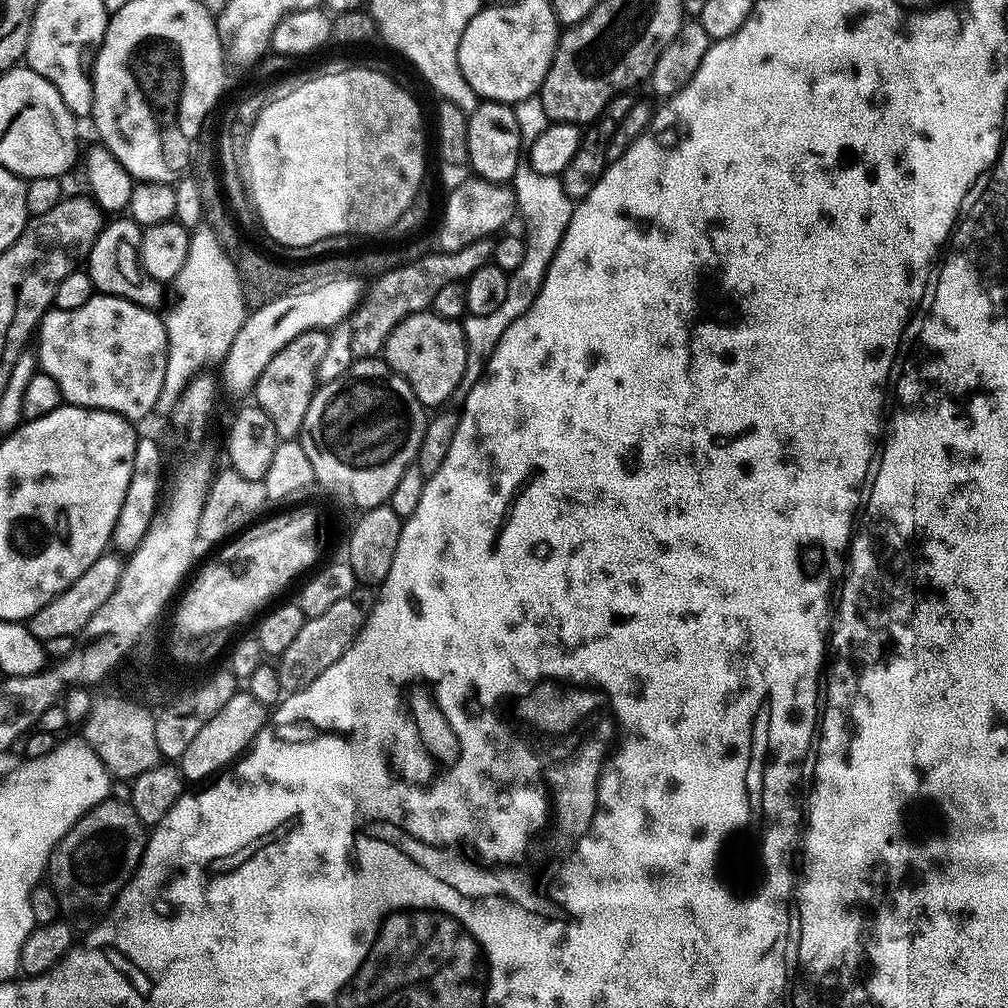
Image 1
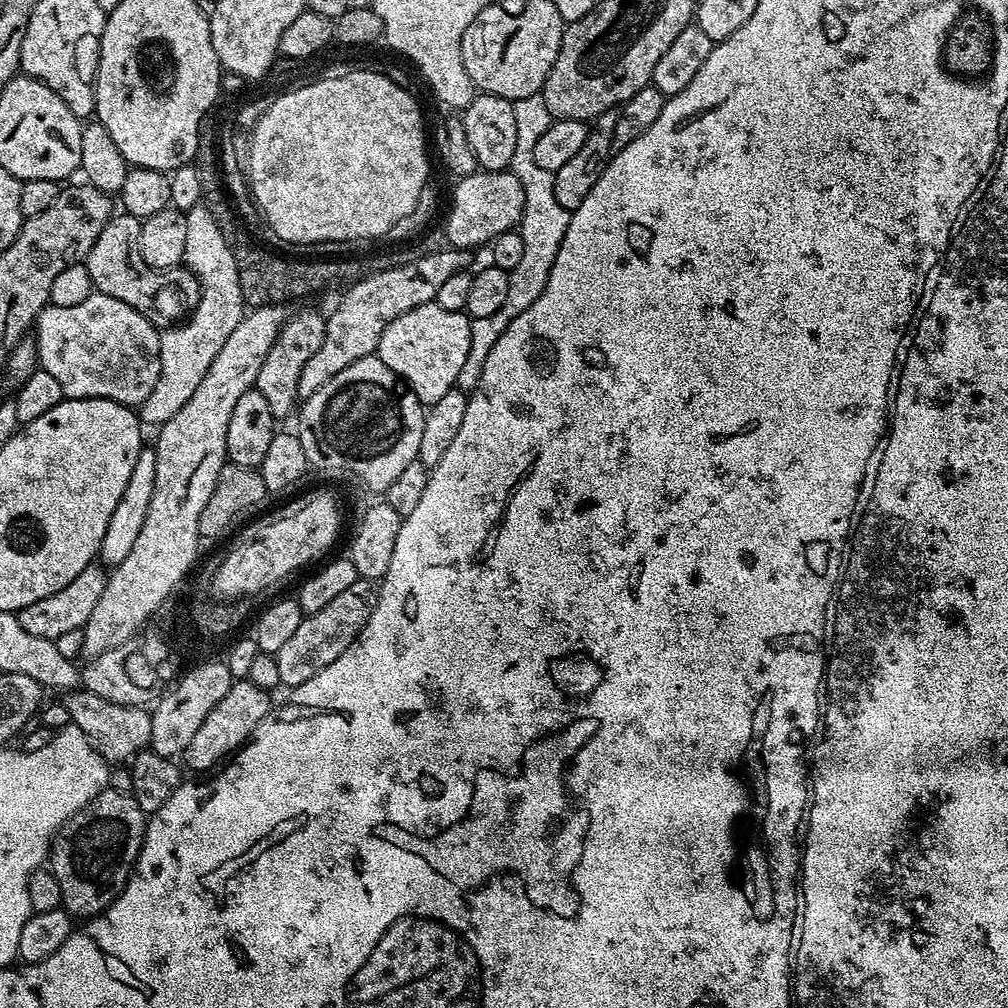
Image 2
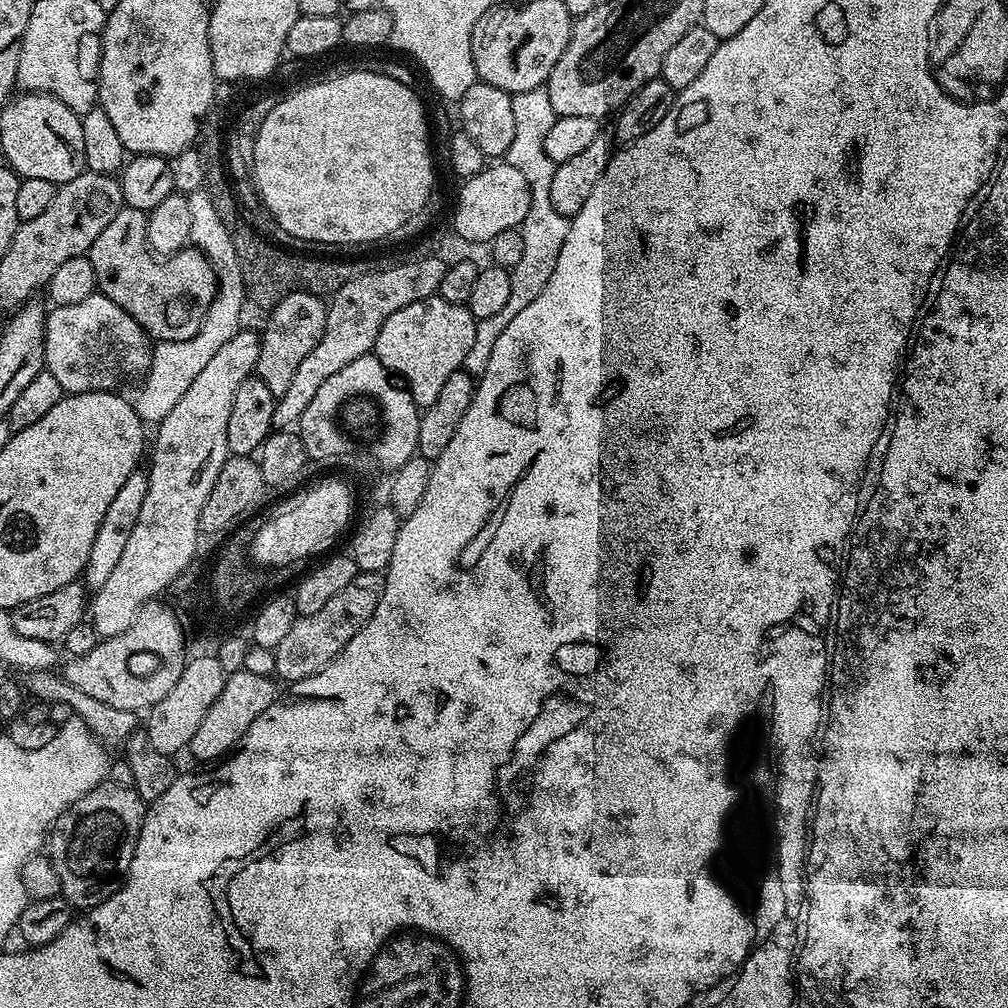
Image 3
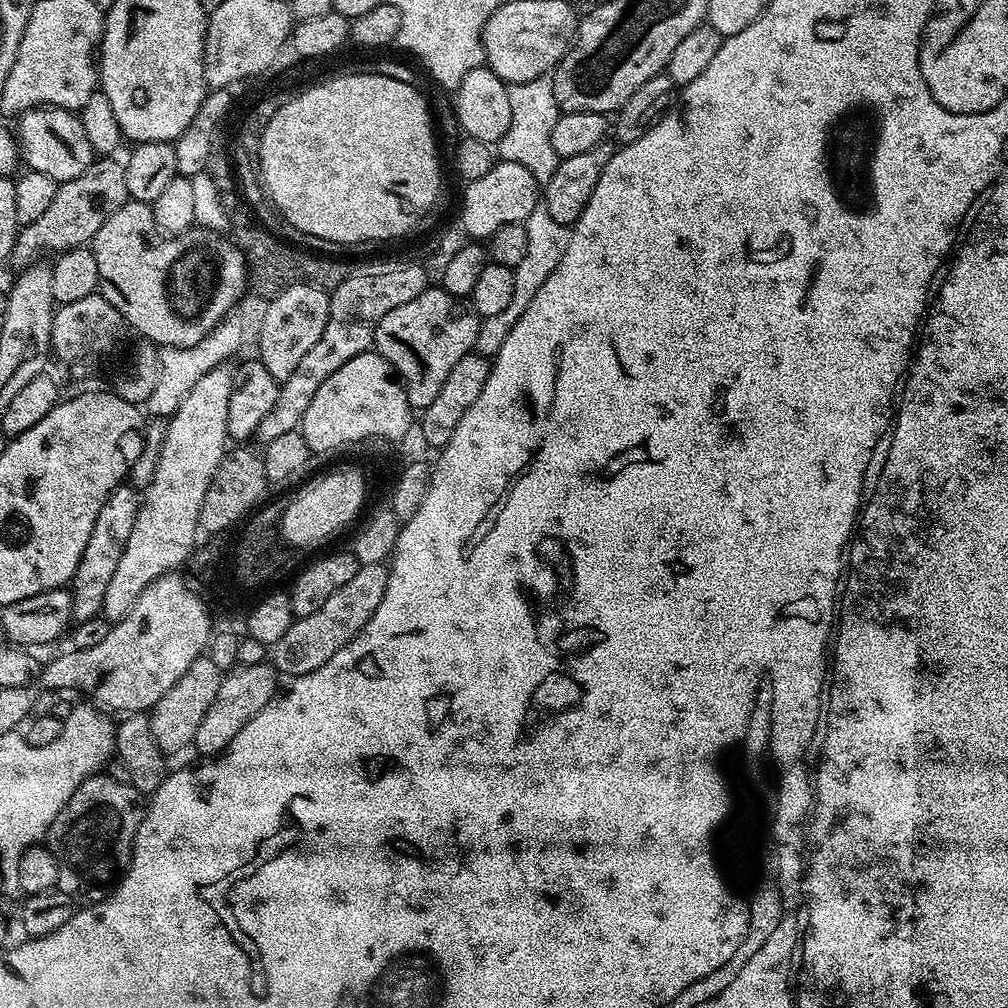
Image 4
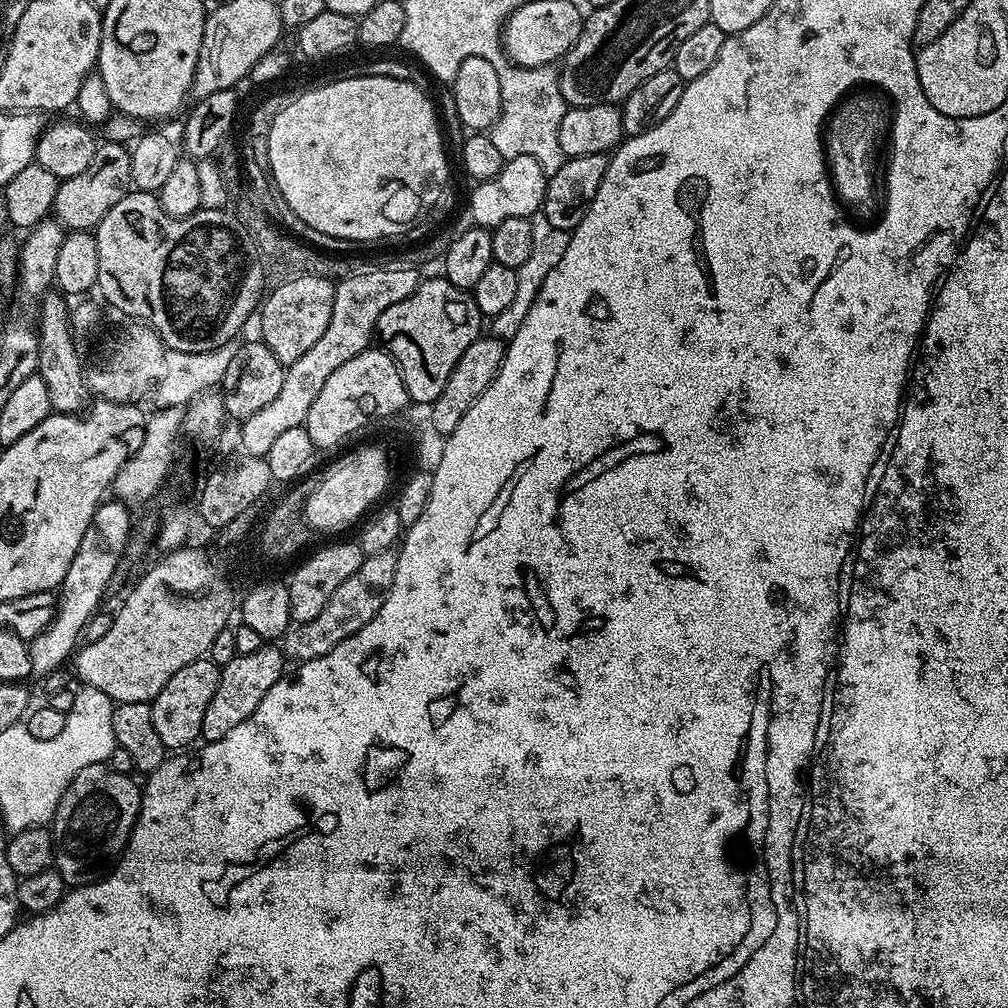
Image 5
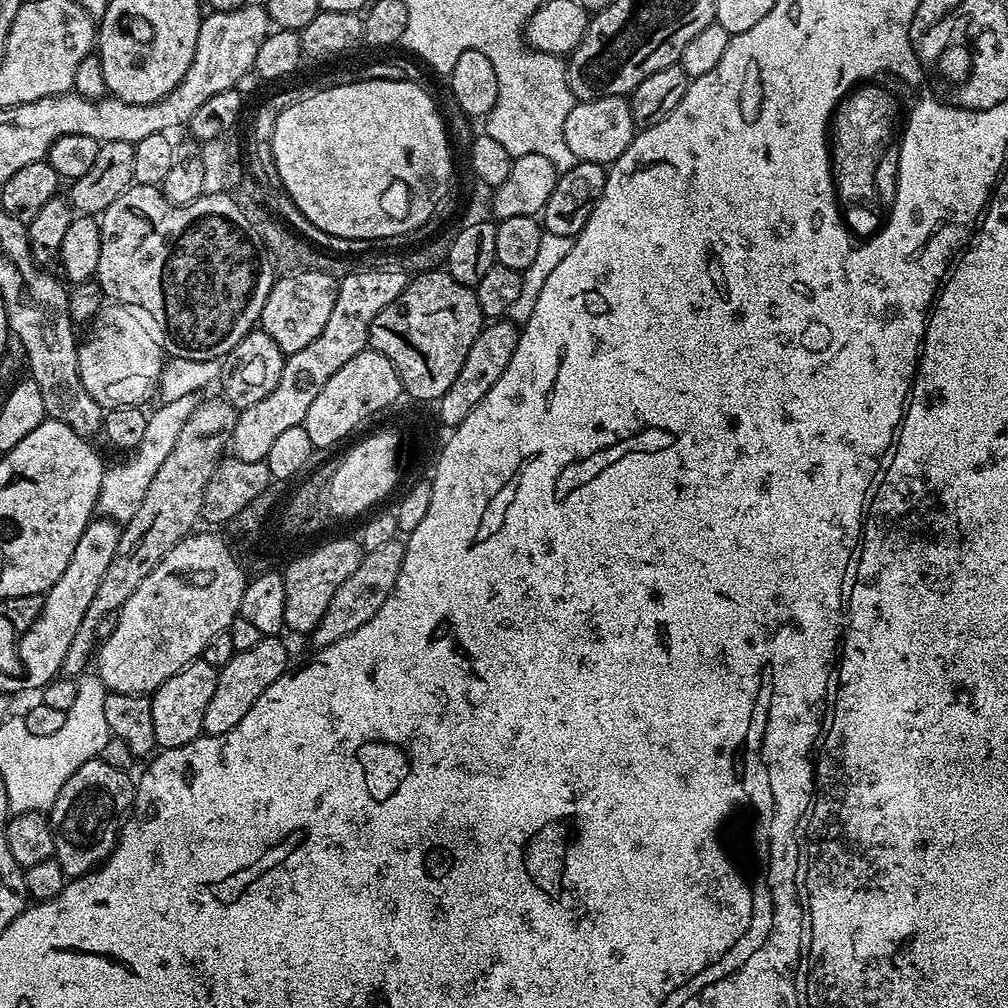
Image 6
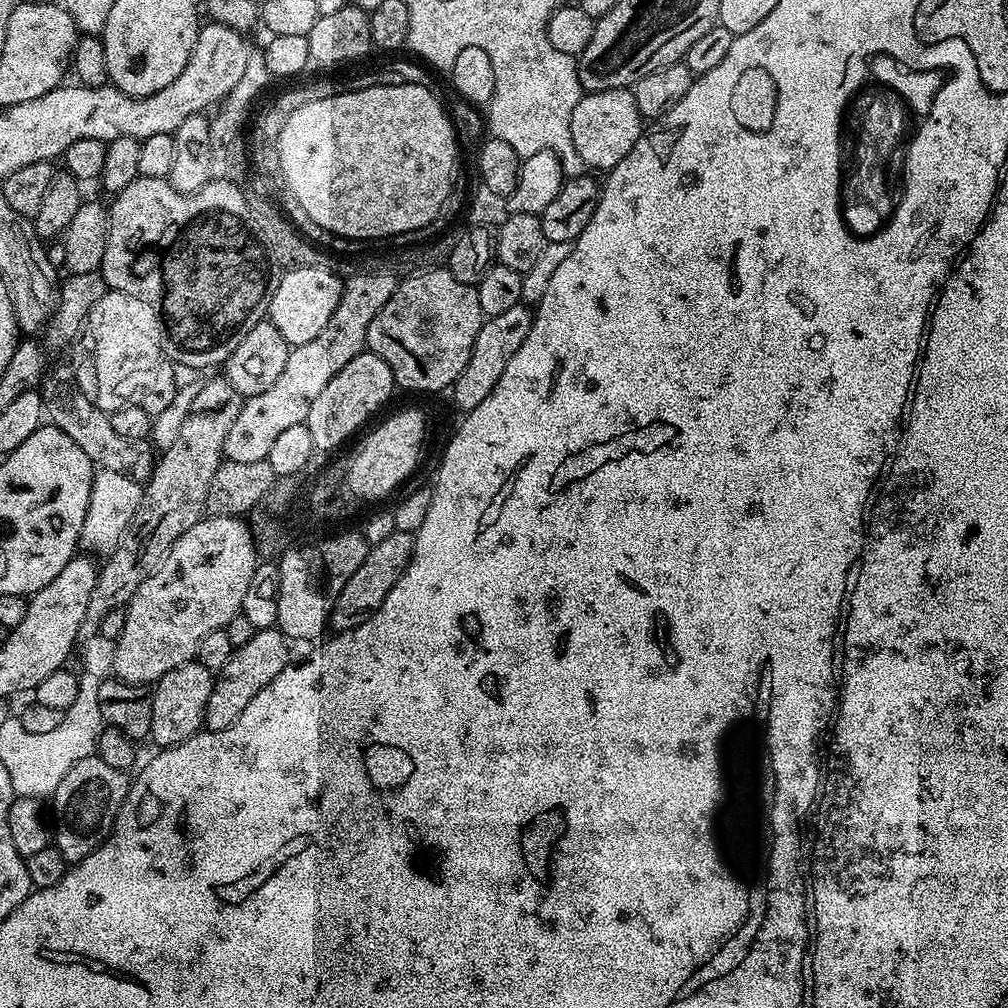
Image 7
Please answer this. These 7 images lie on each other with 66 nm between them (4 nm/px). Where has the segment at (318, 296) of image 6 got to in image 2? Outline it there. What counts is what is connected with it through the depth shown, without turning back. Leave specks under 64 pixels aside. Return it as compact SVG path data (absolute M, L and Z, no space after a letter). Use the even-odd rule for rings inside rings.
M295 312L284 321L278 338L274 338L274 346L270 346L270 354L266 354L266 362L262 362L262 370L258 370L255 388L266 397L270 406L270 414L284 418L297 411L300 395L298 394L298 378L302 378L302 366L322 346L322 338L326 338L325 317L316 312Z

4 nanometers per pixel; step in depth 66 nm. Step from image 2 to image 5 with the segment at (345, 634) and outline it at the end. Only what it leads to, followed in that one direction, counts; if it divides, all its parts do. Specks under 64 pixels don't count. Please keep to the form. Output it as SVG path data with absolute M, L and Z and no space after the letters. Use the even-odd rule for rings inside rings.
M395 551L365 555L362 566L358 566L358 570L354 570L354 574L350 574L350 578L346 578L346 582L342 582L342 586L338 586L334 594L330 594L330 599L326 606L322 606L318 618L305 624L293 623L284 633L282 651L285 657L302 665L314 658L322 658L322 654L330 654L330 650L334 650L338 642L346 642L346 638L358 634L358 630L362 630L362 626L366 626L366 622L370 622L370 618L374 618L374 614L382 610L382 602L386 602L390 586L394 582L395 569Z

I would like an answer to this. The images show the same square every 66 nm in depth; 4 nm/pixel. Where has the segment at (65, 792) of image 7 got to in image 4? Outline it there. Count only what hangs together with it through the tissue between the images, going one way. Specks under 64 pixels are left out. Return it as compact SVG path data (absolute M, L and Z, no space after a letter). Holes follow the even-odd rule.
M107 774L85 778L48 827L46 843L60 863L56 888L79 898L99 884L111 885L119 880L132 861L134 838L145 807L145 797L128 780L115 780Z

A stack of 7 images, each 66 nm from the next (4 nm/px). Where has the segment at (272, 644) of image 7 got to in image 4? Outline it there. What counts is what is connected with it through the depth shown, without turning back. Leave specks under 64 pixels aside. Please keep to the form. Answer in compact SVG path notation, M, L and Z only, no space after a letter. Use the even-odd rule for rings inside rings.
M271 663L237 664L229 672L223 673L218 686L218 694L210 710L206 710L206 718L198 725L198 734L194 741L194 748L201 752L201 757L211 758L220 755L228 749L230 742L234 742L234 734L254 718L278 695L276 688L278 673Z

